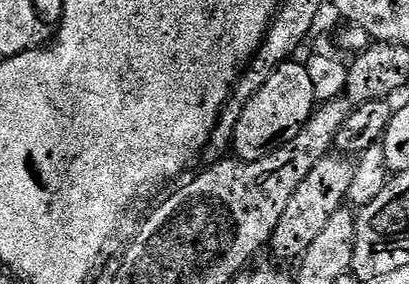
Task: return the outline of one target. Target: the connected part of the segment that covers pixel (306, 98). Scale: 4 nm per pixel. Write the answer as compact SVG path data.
M289 62L280 64L266 86L246 102L242 118L238 118L236 133L232 139L234 152L240 158L255 158L277 147L285 138L293 135L312 116L318 101L314 94L314 85L303 63Z

